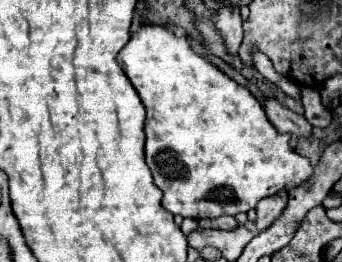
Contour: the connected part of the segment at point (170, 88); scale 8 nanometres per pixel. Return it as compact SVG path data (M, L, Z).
M141 24L141 28L137 32L133 32L131 40L127 42L127 46L119 52L117 56L117 62L121 64L123 72L127 74L127 78L131 80L133 88L137 90L145 110L147 110L147 116L145 116L145 162L153 174L153 182L157 188L163 190L163 208L169 210L171 214L181 214L183 218L195 218L195 220L201 220L201 218L219 218L223 214L229 214L229 216L235 216L239 212L249 212L257 206L259 200L267 198L267 196L273 196L281 190L289 190L289 188L297 188L297 184L303 184L311 174L313 174L313 166L309 164L307 158L299 156L293 148L291 148L291 138L289 134L279 134L273 124L267 120L261 104L253 98L253 94L239 86L237 82L233 82L229 76L225 76L219 68L215 68L209 60L201 58L199 54L193 52L189 40L185 36L181 38L175 38L175 34L171 30L165 30L165 28L157 28L157 26L149 26L149 24Z

